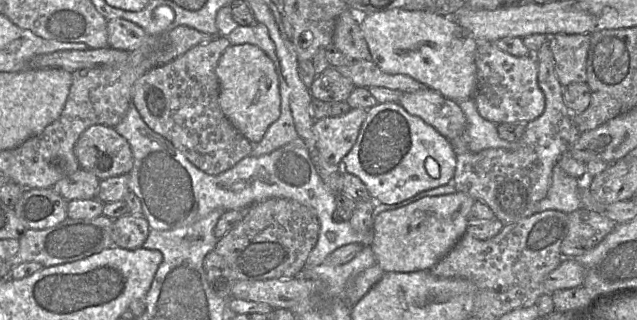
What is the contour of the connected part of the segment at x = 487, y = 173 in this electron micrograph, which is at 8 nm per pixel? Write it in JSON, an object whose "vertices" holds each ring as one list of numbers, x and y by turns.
{"vertices":[[547,42,537,53,532,55,534,55,538,65,538,85,545,97,545,109,538,118,525,124,525,131,519,140,519,147,516,150,489,148,477,153,468,151,456,154,457,163,452,179,456,190,467,193,476,201,481,201,489,206,495,215,495,219,504,225,530,217,535,213,535,206,545,198,550,188,553,167,557,165,562,154,570,151,581,134,574,124,574,114,564,103,563,86,556,76,553,54]]}

